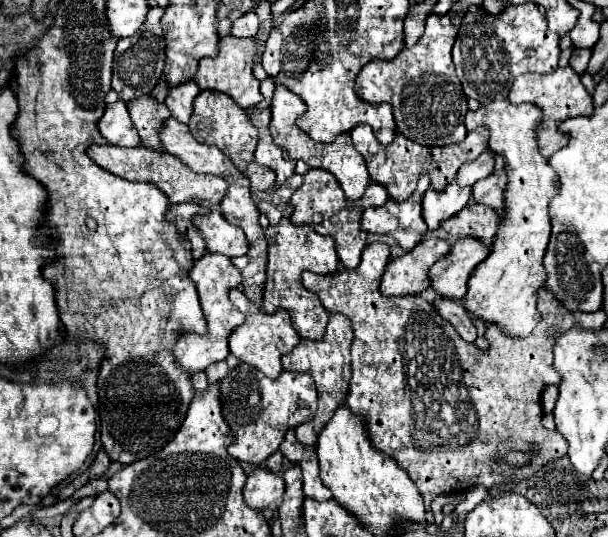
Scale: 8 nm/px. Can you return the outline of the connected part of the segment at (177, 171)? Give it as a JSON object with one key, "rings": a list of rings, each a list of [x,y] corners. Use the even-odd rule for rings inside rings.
{"rings":[[[90,145],[86,149],[88,157],[100,165],[102,169],[122,177],[122,179],[150,179],[158,189],[162,189],[162,193],[168,197],[168,201],[172,205],[184,203],[184,201],[198,201],[200,205],[206,203],[210,209],[218,209],[222,197],[226,195],[226,181],[222,177],[214,177],[214,175],[198,175],[194,173],[188,165],[184,165],[182,161],[178,161],[178,157],[170,155],[170,153],[154,153],[152,149],[146,147],[114,147],[114,145]]]}

